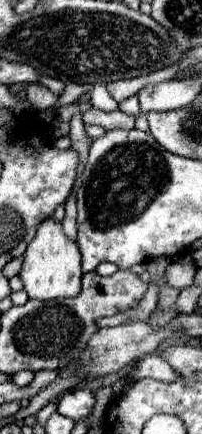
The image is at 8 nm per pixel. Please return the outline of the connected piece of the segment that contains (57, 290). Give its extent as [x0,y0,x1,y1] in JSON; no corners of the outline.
[19,217,81,299]

